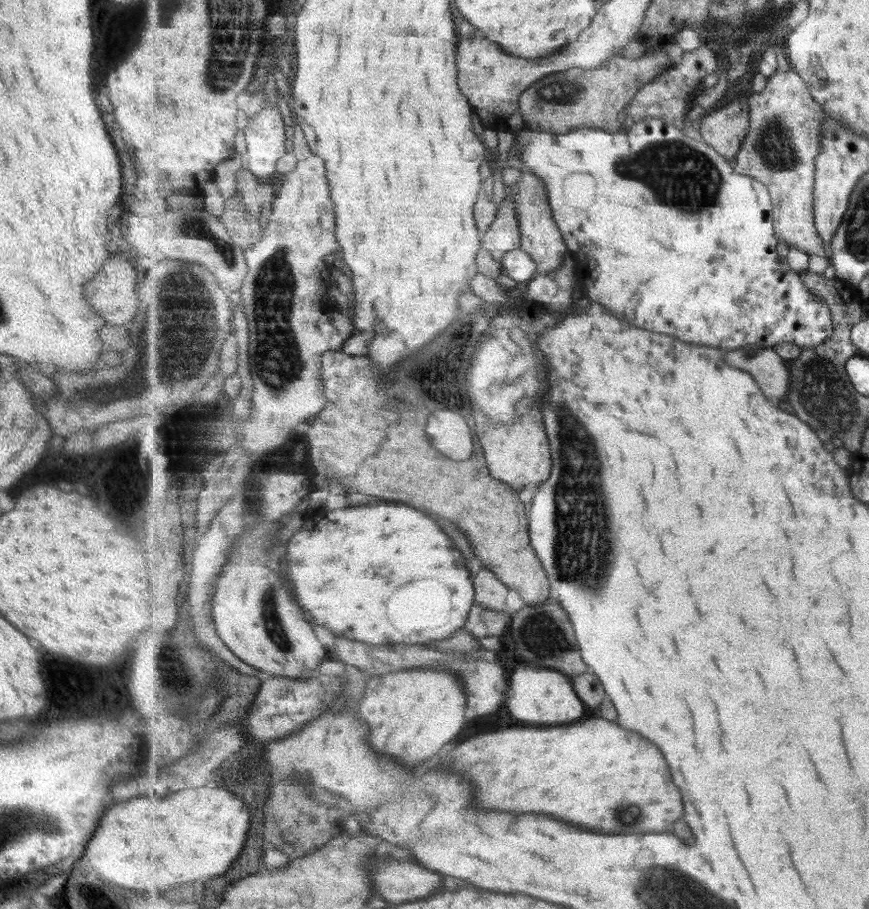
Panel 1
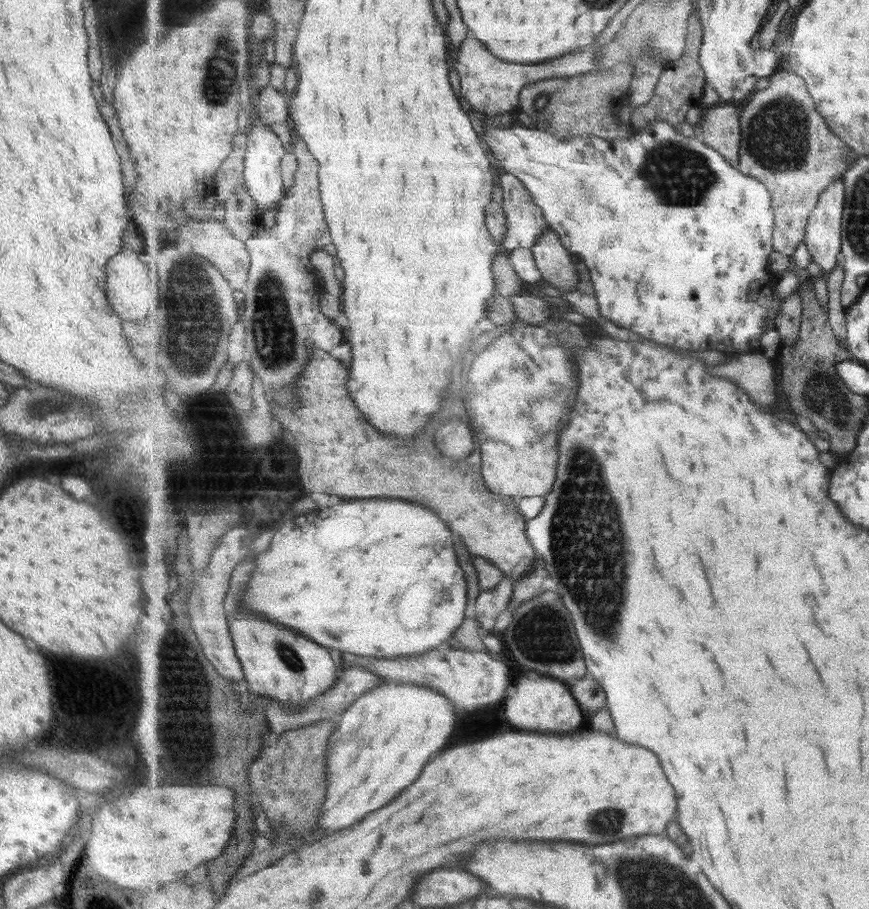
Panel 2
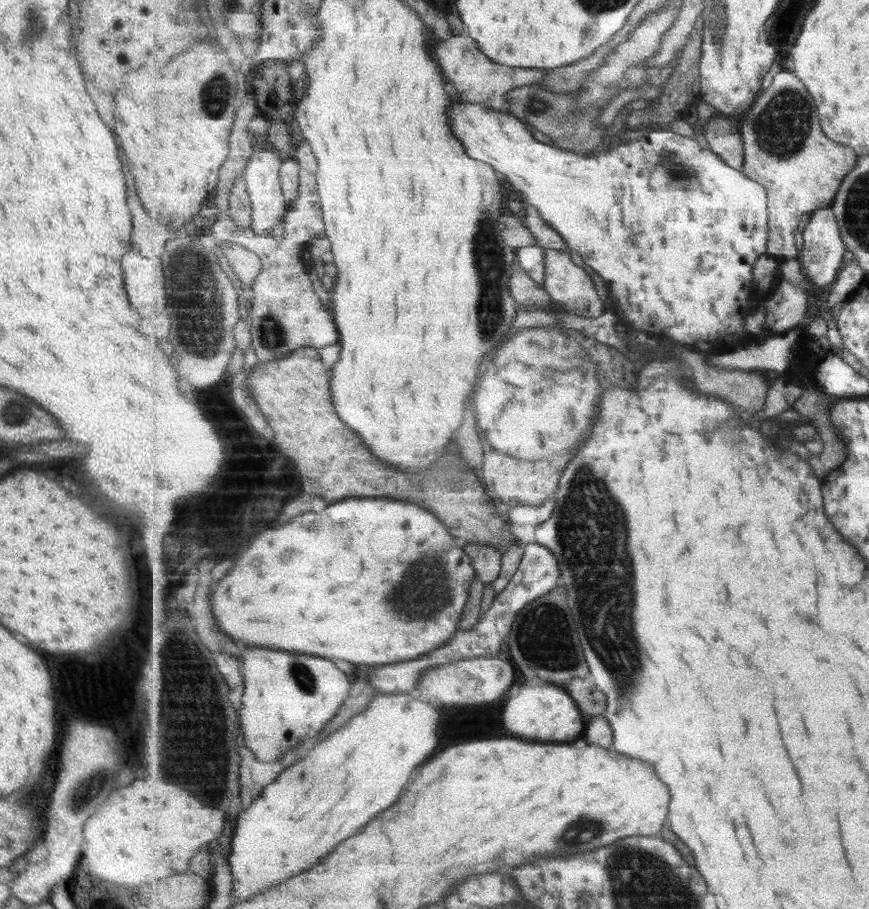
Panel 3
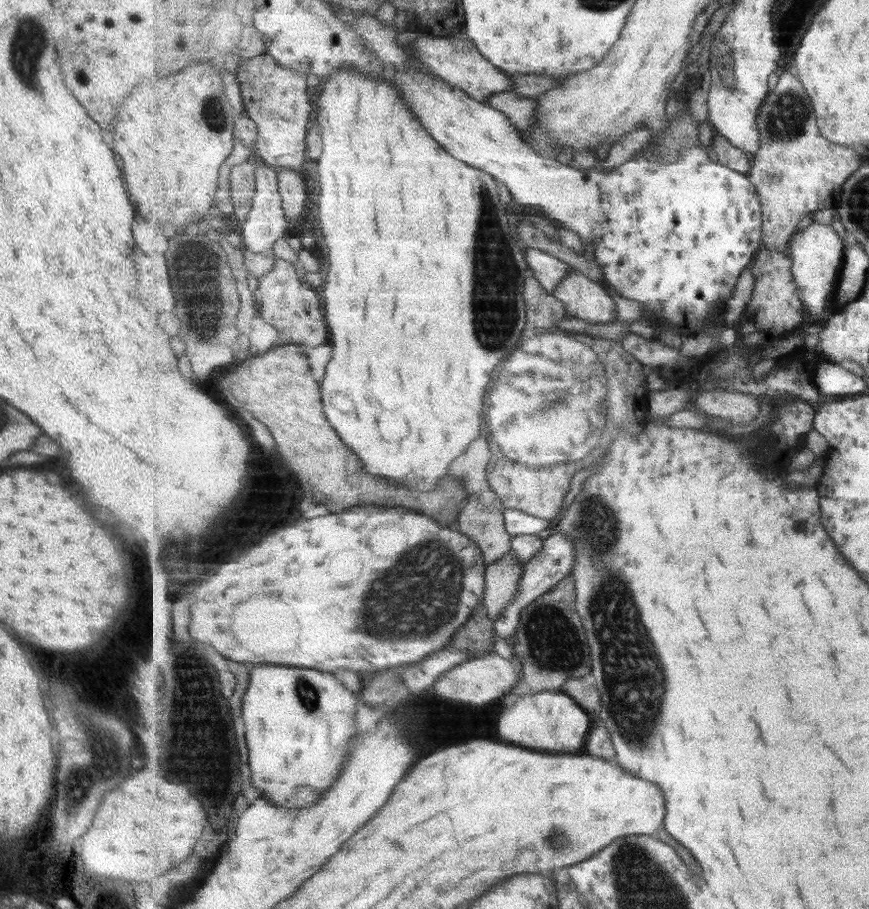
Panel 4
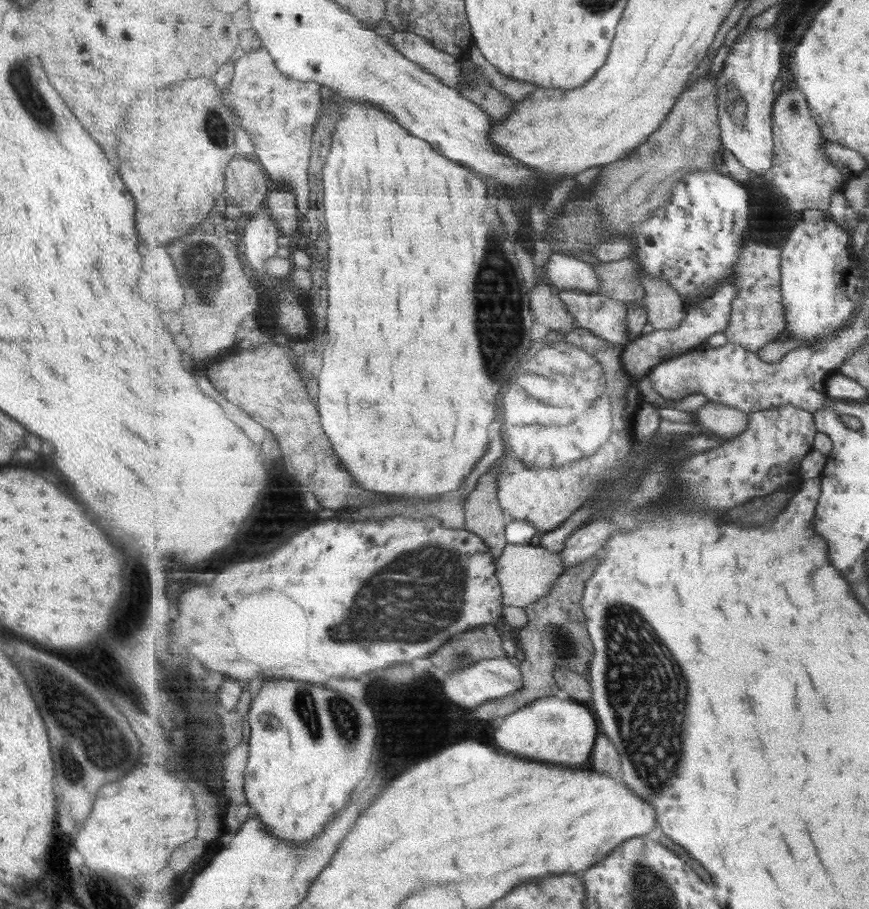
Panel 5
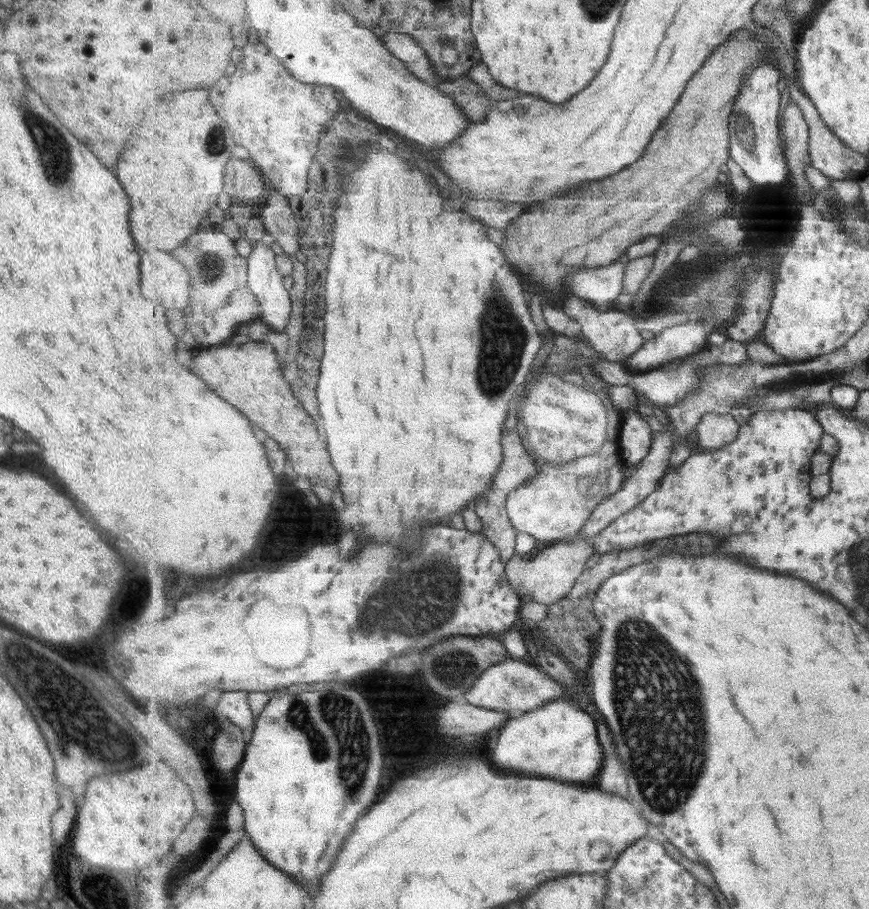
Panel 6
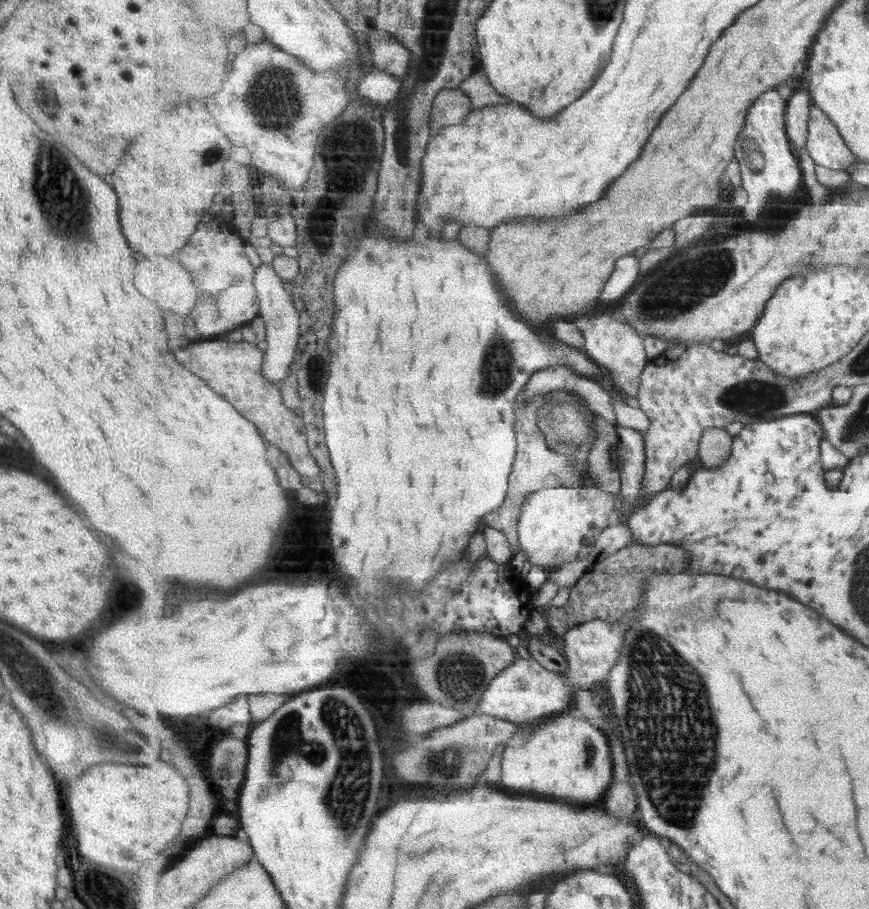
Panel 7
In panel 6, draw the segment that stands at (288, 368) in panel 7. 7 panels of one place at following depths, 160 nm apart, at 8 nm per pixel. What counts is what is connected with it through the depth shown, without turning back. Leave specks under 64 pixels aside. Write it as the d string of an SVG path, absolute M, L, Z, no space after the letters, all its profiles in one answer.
M257 241L248 257L248 281L261 305L261 320L268 328L283 332L289 324L293 306L291 294L283 286L283 275L278 271L275 252Z

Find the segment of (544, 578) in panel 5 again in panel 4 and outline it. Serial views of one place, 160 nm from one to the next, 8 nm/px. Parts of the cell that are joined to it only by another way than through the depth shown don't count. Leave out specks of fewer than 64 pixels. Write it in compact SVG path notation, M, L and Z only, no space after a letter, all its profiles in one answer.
M509 551L504 557L490 564L486 570L486 587L483 605L487 607L489 618L497 622L504 608L518 596L524 566Z

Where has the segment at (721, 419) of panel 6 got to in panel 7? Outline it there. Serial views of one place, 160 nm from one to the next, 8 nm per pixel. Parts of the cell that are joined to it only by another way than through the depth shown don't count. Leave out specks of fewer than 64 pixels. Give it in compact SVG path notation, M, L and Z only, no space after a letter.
M727 427L708 428L704 431L698 456L703 467L717 469L723 467L730 458L734 437Z

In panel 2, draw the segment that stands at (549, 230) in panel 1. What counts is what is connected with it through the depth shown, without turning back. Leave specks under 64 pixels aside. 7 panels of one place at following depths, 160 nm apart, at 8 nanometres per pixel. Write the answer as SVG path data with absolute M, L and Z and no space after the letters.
M548 226L542 238L531 248L542 278L563 292L573 292L580 281L580 272L574 265L573 253L563 246L559 235Z

